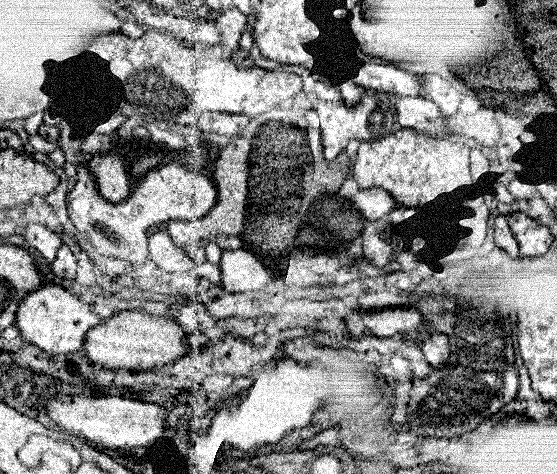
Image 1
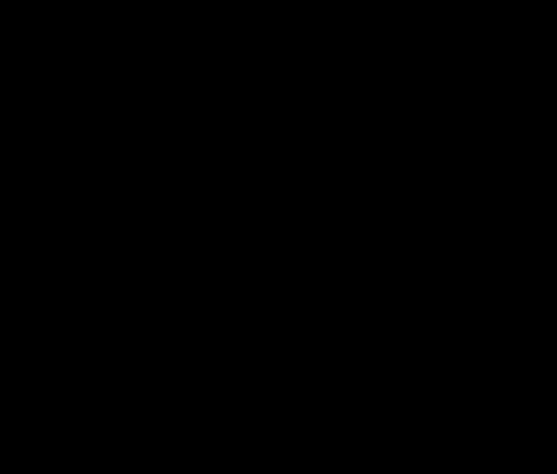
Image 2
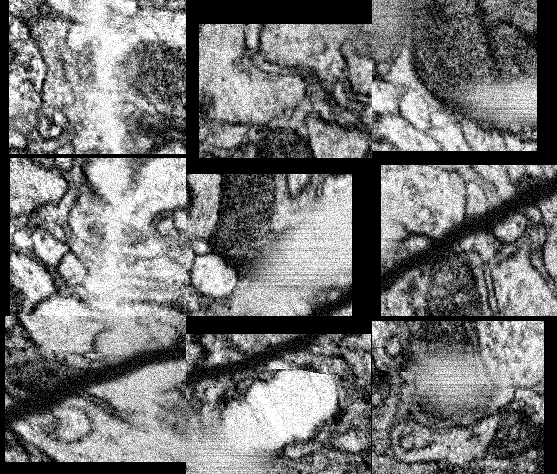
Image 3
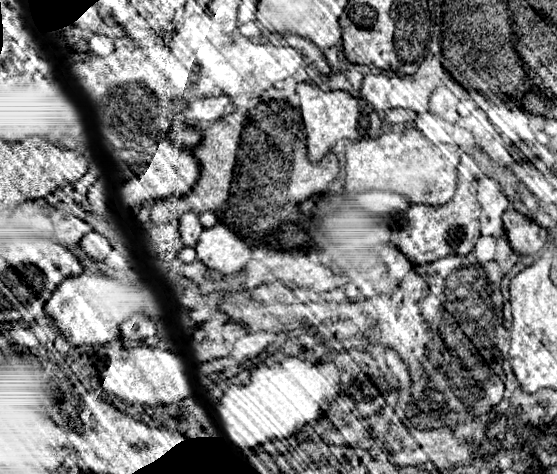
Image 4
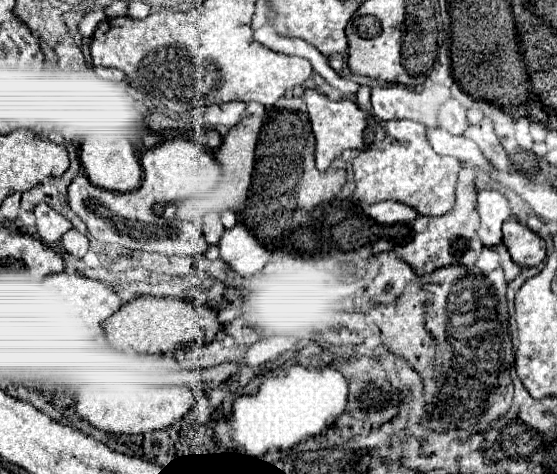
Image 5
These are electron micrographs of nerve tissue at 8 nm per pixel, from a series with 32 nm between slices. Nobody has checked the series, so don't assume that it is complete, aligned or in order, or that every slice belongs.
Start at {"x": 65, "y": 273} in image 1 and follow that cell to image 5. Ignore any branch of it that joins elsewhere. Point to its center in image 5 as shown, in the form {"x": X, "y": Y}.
{"x": 74, "y": 243}

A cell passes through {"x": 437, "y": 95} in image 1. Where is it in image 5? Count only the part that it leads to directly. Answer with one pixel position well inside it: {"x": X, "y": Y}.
{"x": 452, "y": 116}

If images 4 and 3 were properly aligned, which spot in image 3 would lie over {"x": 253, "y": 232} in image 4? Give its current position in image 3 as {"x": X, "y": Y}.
{"x": 240, "y": 259}

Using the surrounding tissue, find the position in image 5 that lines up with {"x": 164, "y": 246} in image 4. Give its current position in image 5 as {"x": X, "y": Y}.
{"x": 190, "y": 245}

